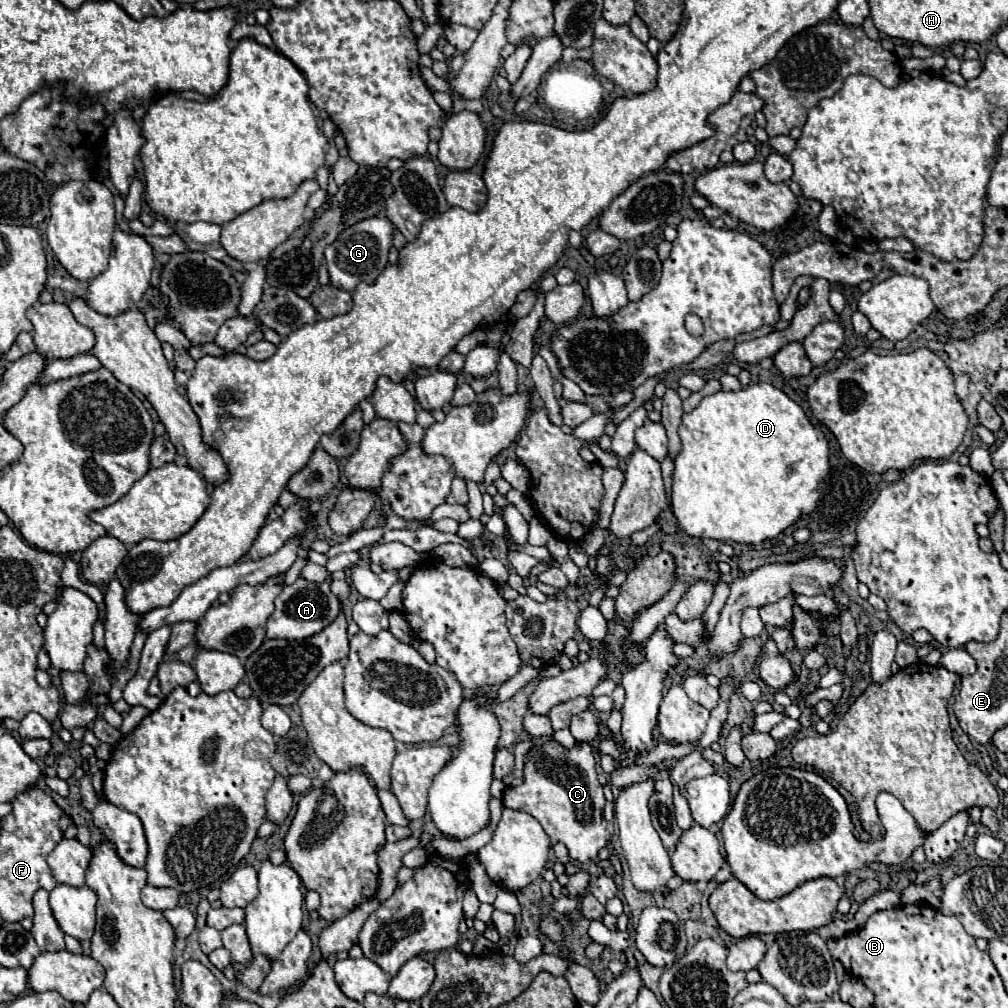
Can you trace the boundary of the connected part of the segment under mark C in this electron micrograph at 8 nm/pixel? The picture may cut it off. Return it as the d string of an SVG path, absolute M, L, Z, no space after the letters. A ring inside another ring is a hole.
M552 739L550 743L532 747L526 755L522 785L506 789L502 803L510 809L526 811L538 819L552 843L562 841L574 861L588 863L596 859L598 851L610 841L608 823L602 815L604 793L596 777L596 761L590 743L564 749Z

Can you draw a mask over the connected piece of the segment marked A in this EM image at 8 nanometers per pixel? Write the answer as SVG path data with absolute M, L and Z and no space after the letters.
M298 579L294 585L284 587L284 591L274 601L274 613L268 617L266 635L268 639L306 639L322 631L326 625L330 625L336 615L340 613L340 603L336 595L330 591L328 583L310 583L306 579Z

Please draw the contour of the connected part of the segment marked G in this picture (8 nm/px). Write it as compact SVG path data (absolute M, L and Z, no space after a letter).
M368 217L366 221L358 221L358 225L344 229L342 237L338 237L338 241L334 241L334 245L330 245L330 249L324 251L332 285L352 293L360 281L372 283L388 265L388 249L392 245L392 233L394 227L386 217Z

